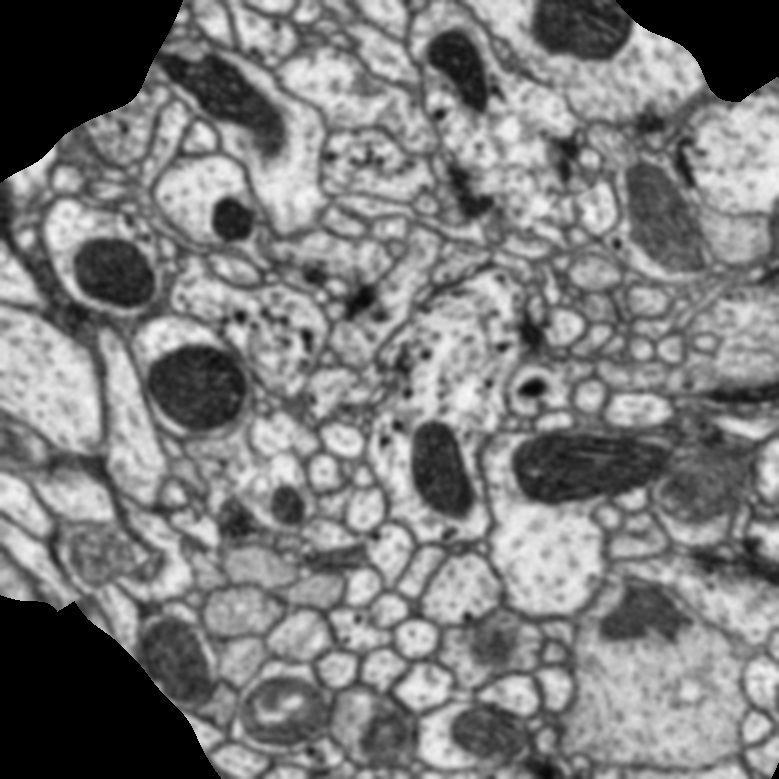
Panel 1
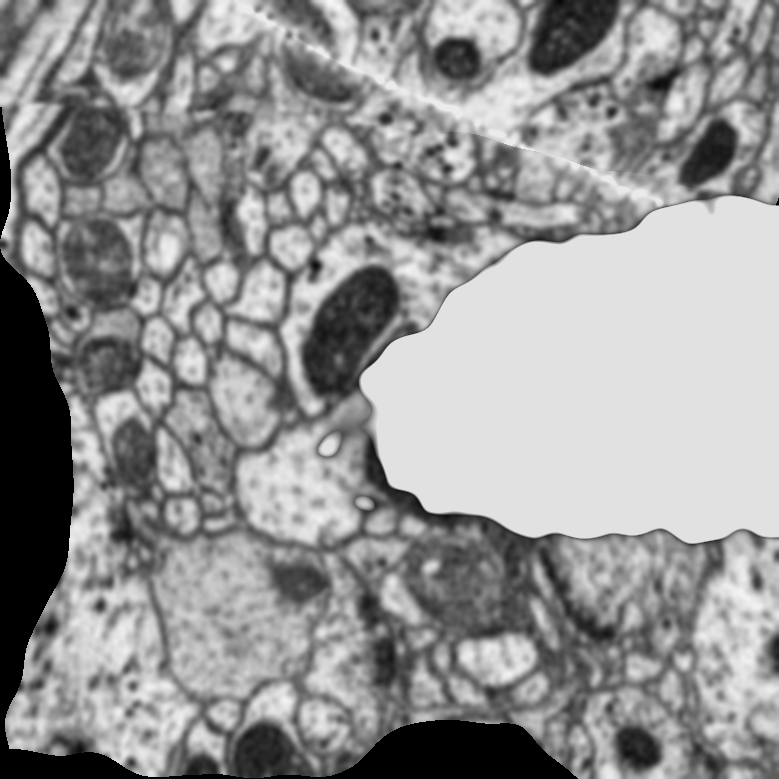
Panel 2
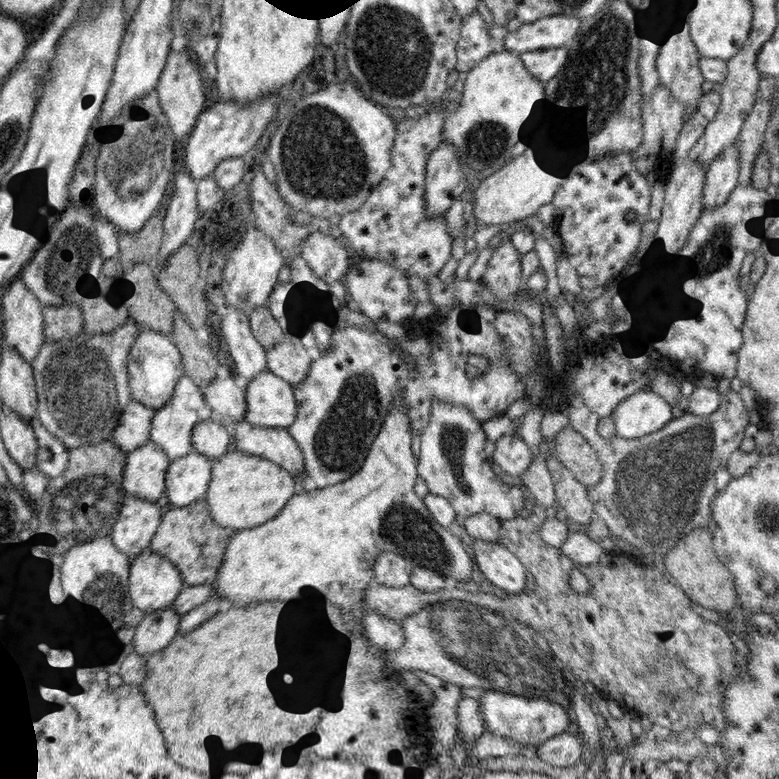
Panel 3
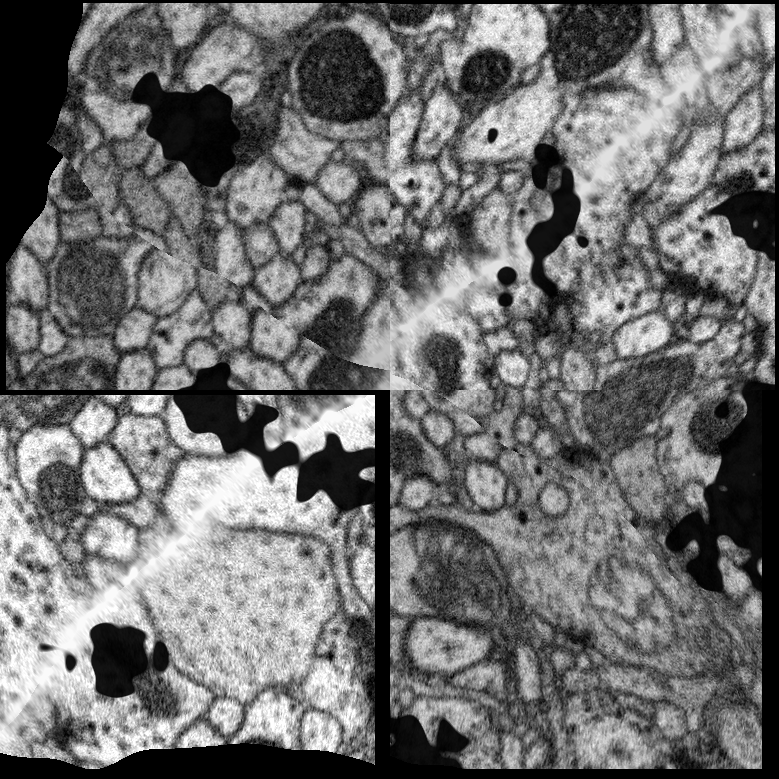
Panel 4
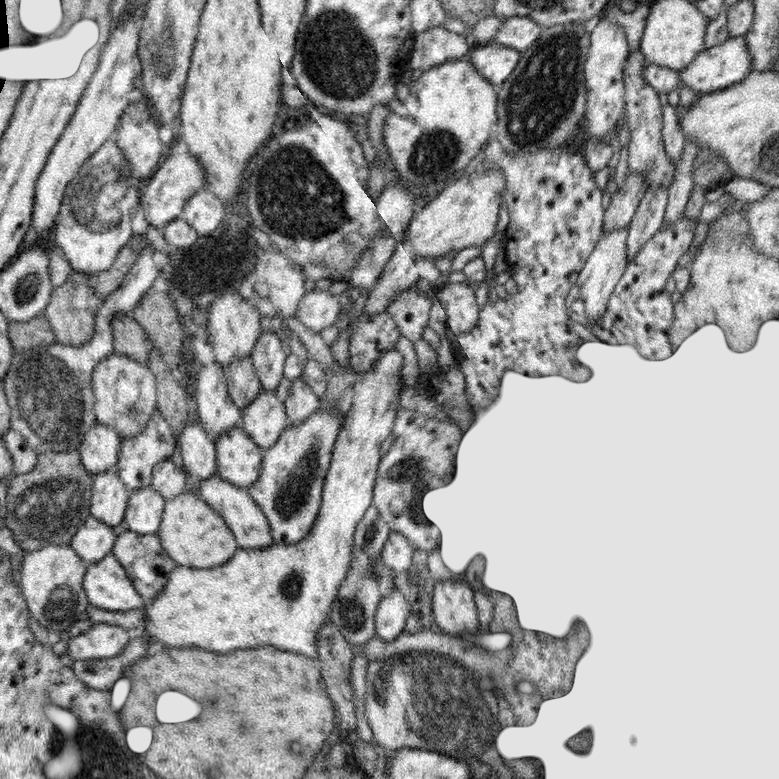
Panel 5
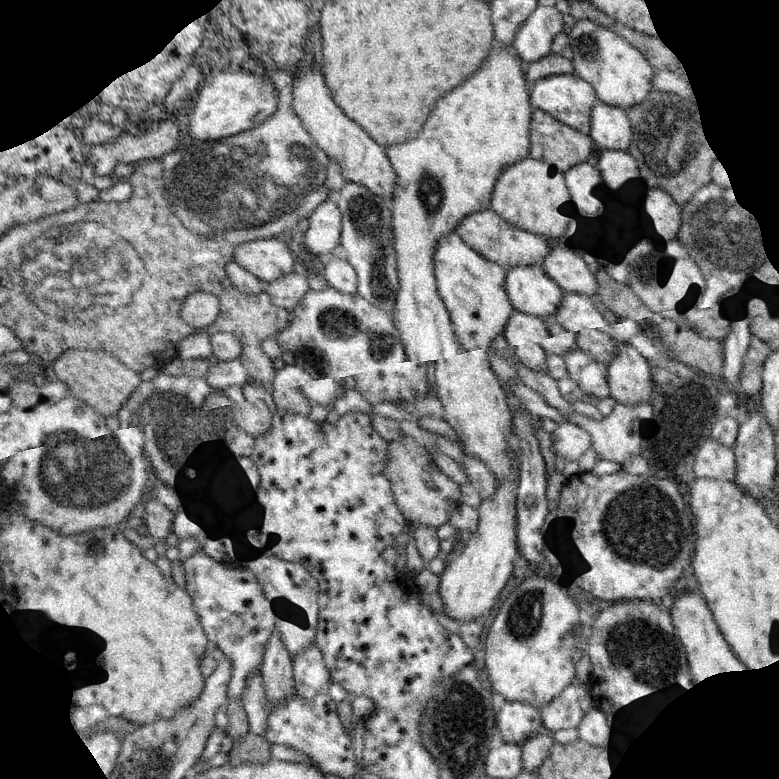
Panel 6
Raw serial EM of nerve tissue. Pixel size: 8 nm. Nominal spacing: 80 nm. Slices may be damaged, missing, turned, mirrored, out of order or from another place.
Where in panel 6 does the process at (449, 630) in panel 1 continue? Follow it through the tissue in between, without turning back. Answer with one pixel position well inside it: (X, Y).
(563, 147)

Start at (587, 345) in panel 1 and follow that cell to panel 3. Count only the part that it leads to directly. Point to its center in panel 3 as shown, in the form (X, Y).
(539, 483)

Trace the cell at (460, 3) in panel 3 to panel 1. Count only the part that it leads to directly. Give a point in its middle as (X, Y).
(67, 180)

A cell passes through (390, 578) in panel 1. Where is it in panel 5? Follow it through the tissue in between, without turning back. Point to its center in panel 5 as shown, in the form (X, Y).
(240, 460)

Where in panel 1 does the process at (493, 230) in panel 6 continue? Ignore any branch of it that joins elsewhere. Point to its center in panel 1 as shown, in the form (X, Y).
(424, 562)

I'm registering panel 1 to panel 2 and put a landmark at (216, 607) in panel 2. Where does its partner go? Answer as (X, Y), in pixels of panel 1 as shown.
(649, 698)

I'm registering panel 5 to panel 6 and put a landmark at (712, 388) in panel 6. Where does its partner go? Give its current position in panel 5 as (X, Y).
(164, 280)

